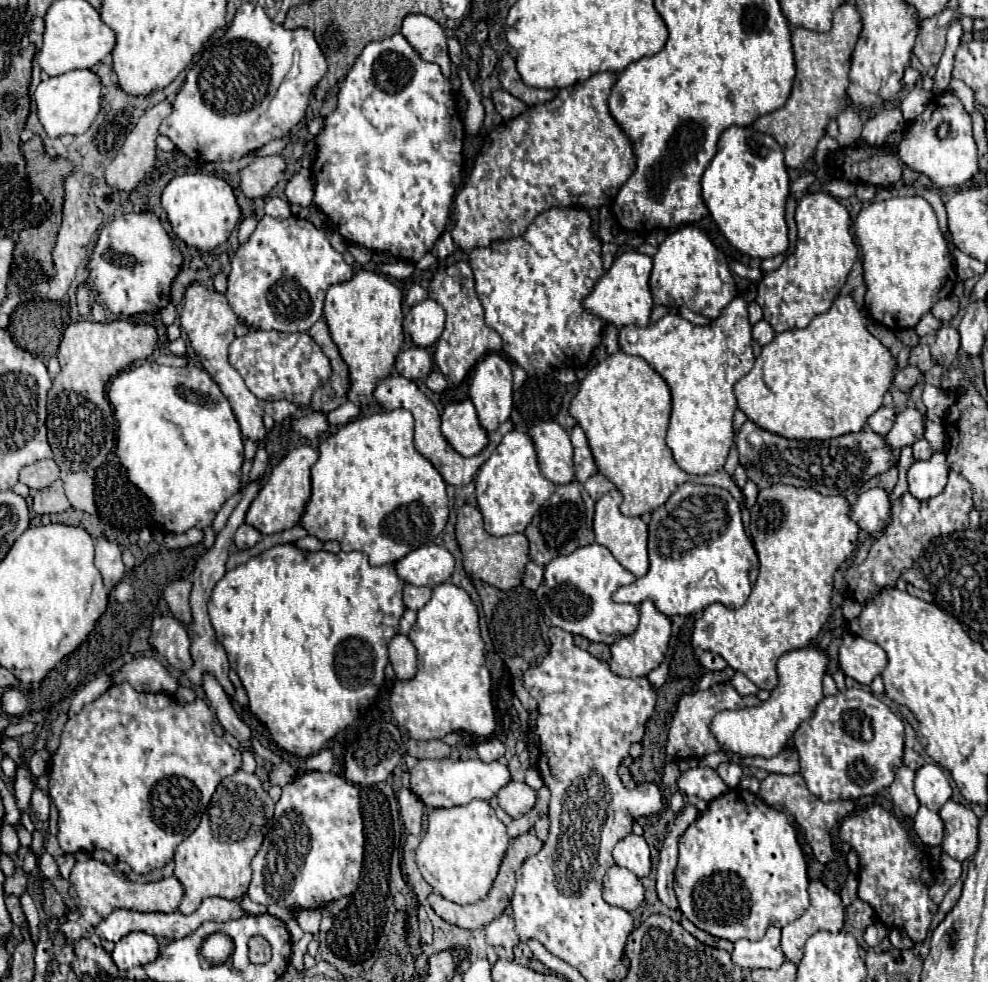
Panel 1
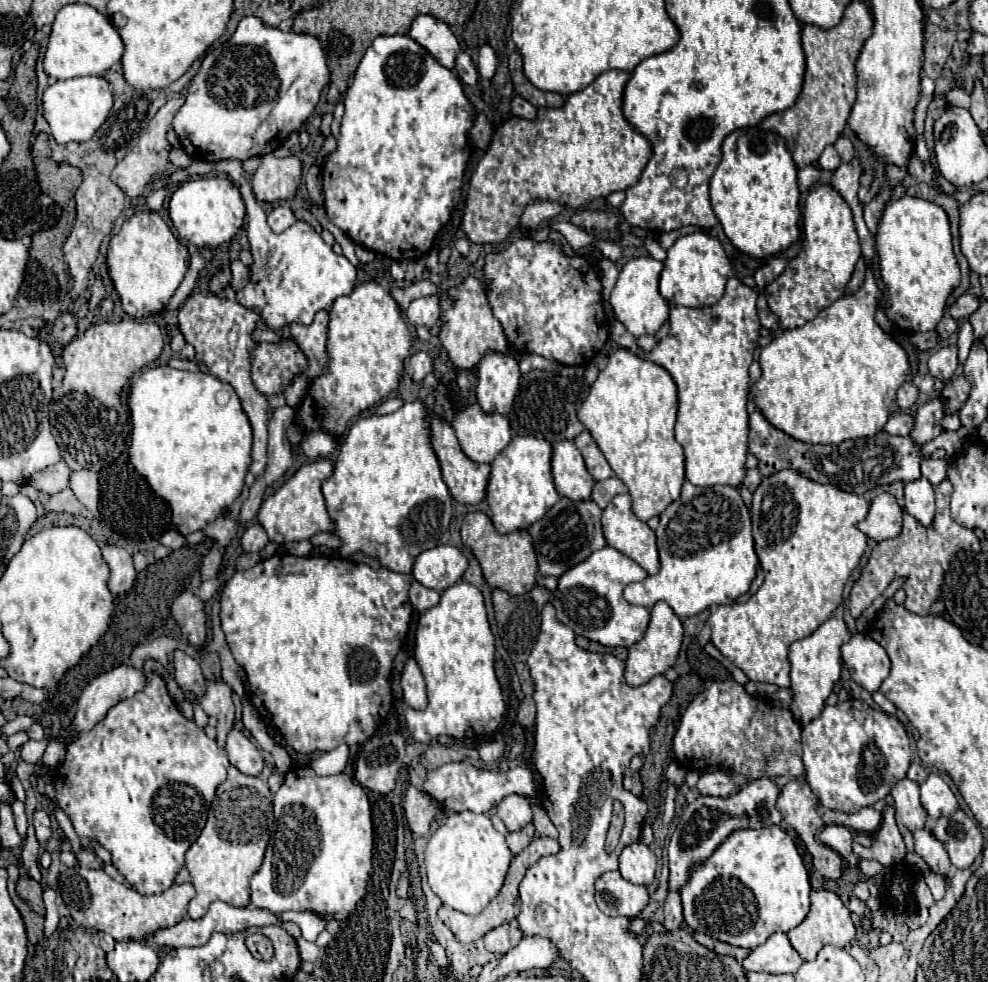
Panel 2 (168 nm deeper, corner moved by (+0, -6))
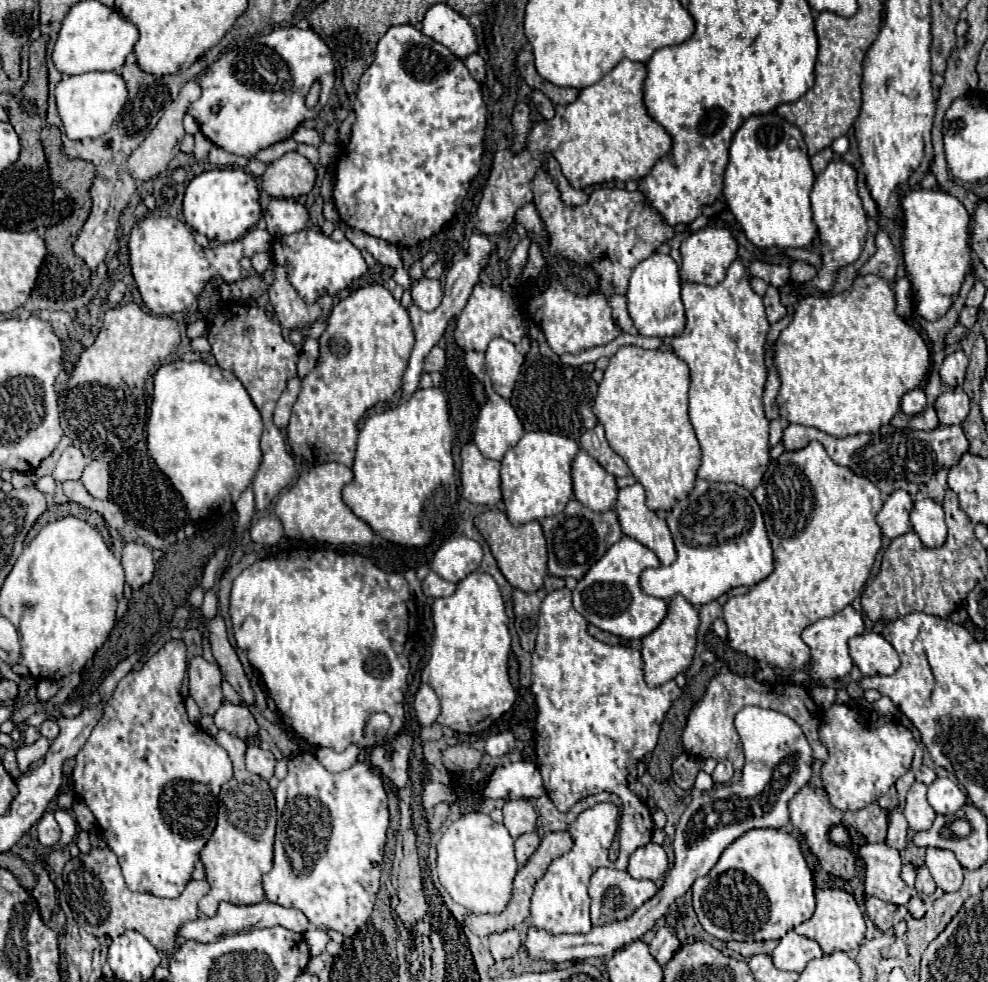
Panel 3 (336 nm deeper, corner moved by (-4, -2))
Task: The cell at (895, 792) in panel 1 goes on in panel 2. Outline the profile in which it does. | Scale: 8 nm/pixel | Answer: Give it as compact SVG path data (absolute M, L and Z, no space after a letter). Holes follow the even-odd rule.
M904 778L904 780L896 782L896 786L892 788L892 798L894 798L896 814L908 830L914 832L914 830L926 826L928 814L920 804L920 790L914 780Z

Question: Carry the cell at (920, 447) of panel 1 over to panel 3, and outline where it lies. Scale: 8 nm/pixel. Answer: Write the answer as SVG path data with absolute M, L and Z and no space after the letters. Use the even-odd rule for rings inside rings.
M938 470L938 472L934 474L934 478L926 484L928 498L932 498L932 500L936 500L936 502L942 502L942 500L944 500L944 492L946 492L946 488L948 488L946 476L948 476L946 470Z

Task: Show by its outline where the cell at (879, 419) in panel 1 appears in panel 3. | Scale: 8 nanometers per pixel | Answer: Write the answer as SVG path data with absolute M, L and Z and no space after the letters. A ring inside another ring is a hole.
M928 406L924 412L920 412L918 416L910 418L910 428L920 428L920 430L932 430L932 428L938 428L940 422L938 422L938 416L936 416L936 410L932 406Z

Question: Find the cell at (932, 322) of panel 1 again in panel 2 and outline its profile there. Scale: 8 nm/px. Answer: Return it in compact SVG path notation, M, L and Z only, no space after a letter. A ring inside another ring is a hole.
M944 314L944 318L938 322L938 326L936 326L936 332L938 332L938 336L940 336L940 340L946 340L952 332L956 332L958 330L958 322L950 316L950 314Z

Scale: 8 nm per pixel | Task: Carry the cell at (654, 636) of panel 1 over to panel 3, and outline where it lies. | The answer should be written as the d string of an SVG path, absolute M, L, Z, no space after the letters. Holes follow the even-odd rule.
M674 596L670 600L670 608L666 618L660 622L660 626L650 632L646 638L642 638L642 658L644 658L644 674L648 686L660 686L668 680L674 680L676 674L686 672L694 658L696 648L696 632L698 632L698 608L692 606L684 596Z

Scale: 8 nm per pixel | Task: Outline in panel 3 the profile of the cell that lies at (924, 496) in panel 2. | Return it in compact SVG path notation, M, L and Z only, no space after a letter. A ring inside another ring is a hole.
M930 498L918 500L910 512L910 524L926 548L938 548L944 544L946 524L944 510L938 502Z

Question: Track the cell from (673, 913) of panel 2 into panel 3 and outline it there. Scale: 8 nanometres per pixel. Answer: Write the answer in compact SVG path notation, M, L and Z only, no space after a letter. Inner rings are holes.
M660 928L648 948L650 948L650 954L654 956L654 960L660 966L664 966L674 956L678 946L680 946L680 940L676 938L676 930L674 928Z

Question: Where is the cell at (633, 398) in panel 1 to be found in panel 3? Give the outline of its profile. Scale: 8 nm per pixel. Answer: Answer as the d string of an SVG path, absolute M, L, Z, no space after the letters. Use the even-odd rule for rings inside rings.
M622 346L604 370L604 380L598 386L594 400L594 414L606 430L606 438L616 454L630 466L634 478L646 490L646 502L652 510L670 510L676 502L684 500L692 492L696 482L696 470L700 468L700 444L688 418L688 388L690 370L672 350L646 350L638 346Z

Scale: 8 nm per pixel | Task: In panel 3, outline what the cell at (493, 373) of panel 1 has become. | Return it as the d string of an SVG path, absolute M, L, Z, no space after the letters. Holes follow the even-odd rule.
M494 338L486 350L486 370L492 380L494 390L502 398L510 398L514 384L520 374L520 366L524 356L516 350L516 346L504 338Z

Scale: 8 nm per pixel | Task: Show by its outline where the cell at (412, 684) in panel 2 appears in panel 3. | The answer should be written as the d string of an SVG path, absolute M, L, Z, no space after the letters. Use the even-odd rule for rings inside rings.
M422 684L420 690L416 692L414 710L416 710L416 718L422 726L432 726L436 722L436 718L440 714L440 702L438 702L436 692L428 684Z

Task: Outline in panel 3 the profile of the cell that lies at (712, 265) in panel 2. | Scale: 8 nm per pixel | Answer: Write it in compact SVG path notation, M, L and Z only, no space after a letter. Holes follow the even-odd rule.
M702 228L694 234L690 234L682 246L682 266L680 266L680 276L684 282L702 282L708 286L714 286L724 280L728 266L736 260L738 256L738 244L736 238L730 234L728 228Z

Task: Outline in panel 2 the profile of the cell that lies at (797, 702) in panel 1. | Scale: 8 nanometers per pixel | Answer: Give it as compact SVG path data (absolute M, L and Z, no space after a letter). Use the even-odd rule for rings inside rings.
M839 605L830 620L826 620L812 636L798 640L790 646L790 690L794 692L790 712L800 724L808 724L820 716L826 698L832 694L834 682L840 678L840 648L850 640L850 632L844 624L843 605Z

